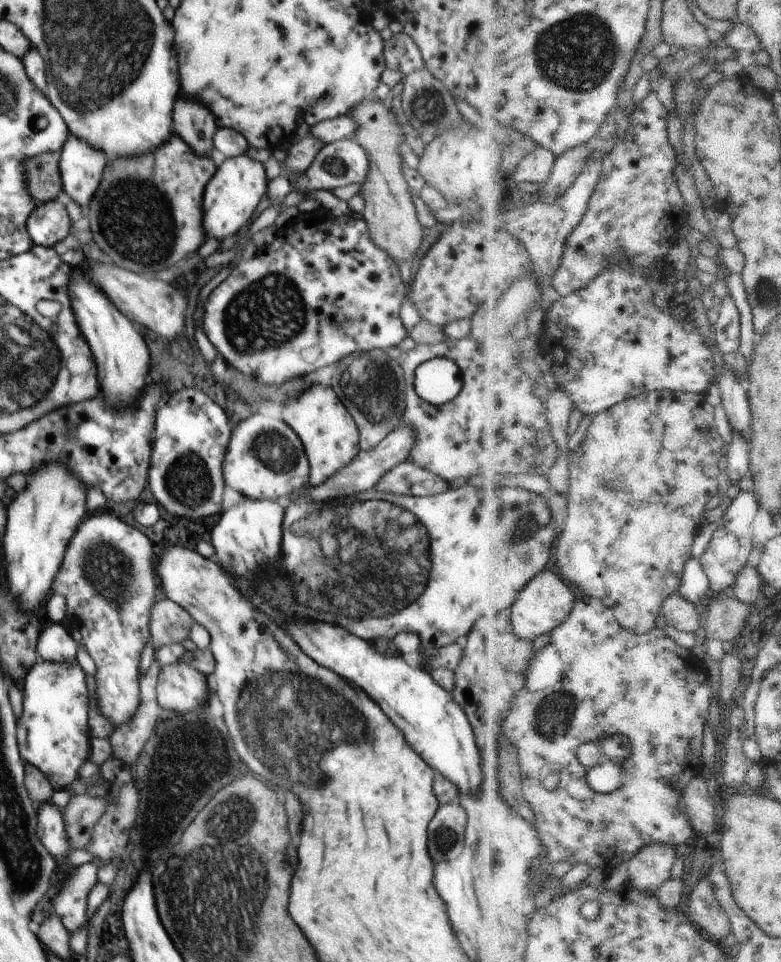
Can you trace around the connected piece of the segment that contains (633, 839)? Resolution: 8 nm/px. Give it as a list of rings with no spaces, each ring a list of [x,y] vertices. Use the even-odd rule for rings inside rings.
[[[586,594],[584,599],[576,604],[576,609],[572,612],[568,621],[564,622],[564,625],[552,634],[550,644],[532,658],[529,670],[521,685],[517,688],[516,698],[510,708],[511,714],[505,721],[504,728],[502,728],[501,738],[510,738],[514,748],[518,748],[524,778],[524,796],[536,812],[538,832],[540,832],[546,848],[545,859],[550,864],[558,864],[558,862],[570,862],[574,866],[587,864],[592,870],[599,868],[607,874],[618,868],[622,862],[631,863],[640,854],[640,850],[644,849],[644,846],[670,844],[670,846],[676,848],[680,844],[688,844],[691,841],[695,830],[689,816],[680,811],[680,802],[682,802],[684,796],[682,789],[687,781],[692,782],[696,776],[701,776],[701,771],[704,768],[704,725],[710,724],[710,706],[712,706],[712,700],[714,700],[714,690],[712,690],[712,682],[709,678],[710,672],[707,660],[700,660],[698,656],[692,654],[692,651],[692,649],[680,646],[674,638],[670,638],[666,634],[662,627],[644,635],[629,630],[620,623],[615,611],[608,607],[604,600]],[[618,732],[628,734],[632,738],[634,756],[628,738],[618,734]],[[600,736],[602,738],[612,736],[612,738],[603,740],[602,746],[600,746],[603,750],[598,750],[594,743],[586,743],[588,740],[598,740]],[[629,755],[632,758],[626,762],[626,768],[634,770],[636,774],[631,774],[620,766],[622,761],[628,758]],[[586,767],[592,767],[594,770],[590,770],[590,774],[588,774]]]

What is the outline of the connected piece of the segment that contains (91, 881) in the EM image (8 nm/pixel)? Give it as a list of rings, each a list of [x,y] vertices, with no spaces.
[[[93,862],[78,865],[63,876],[60,890],[52,898],[55,913],[68,932],[76,932],[87,920],[87,898],[98,881],[99,866]]]

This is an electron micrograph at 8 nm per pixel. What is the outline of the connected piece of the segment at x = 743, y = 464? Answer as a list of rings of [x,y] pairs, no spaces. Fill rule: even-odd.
[[[733,432],[728,454],[729,465],[726,470],[732,485],[740,485],[746,476],[751,475],[752,448],[752,442],[748,442],[742,432]]]

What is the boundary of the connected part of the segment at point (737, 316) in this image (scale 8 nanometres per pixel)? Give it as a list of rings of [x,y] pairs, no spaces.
[[[727,296],[717,322],[717,344],[723,353],[736,353],[742,344],[742,314],[736,306],[736,298]]]

